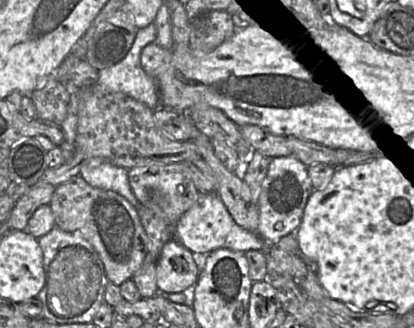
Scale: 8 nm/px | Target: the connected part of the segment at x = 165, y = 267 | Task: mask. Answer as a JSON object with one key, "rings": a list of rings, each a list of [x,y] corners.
{"rings":[[[176,239],[162,247],[156,263],[158,293],[184,292],[193,288],[198,278],[195,255]]]}

